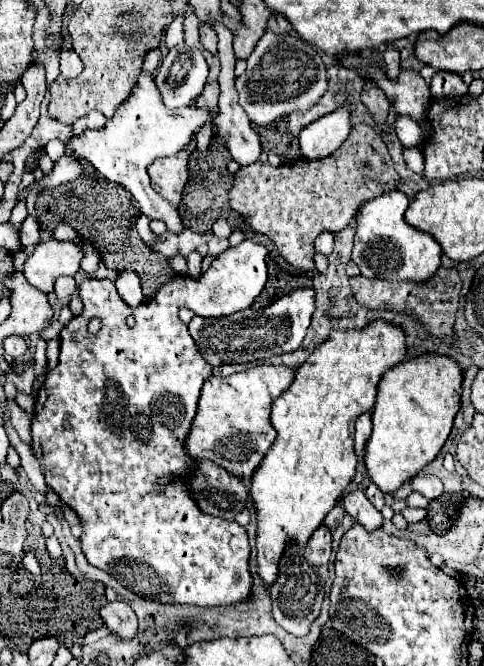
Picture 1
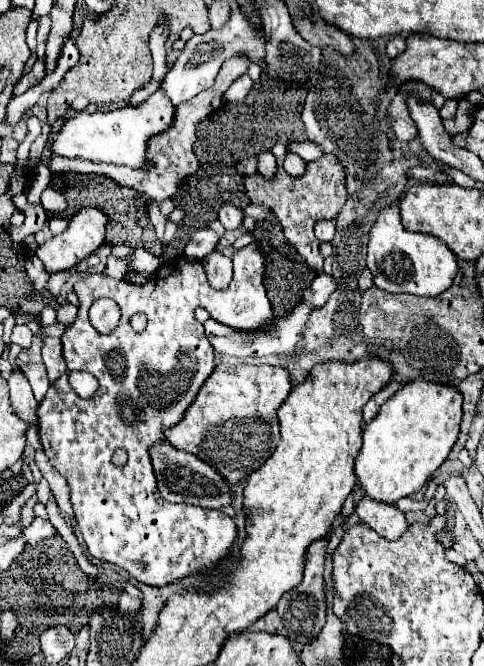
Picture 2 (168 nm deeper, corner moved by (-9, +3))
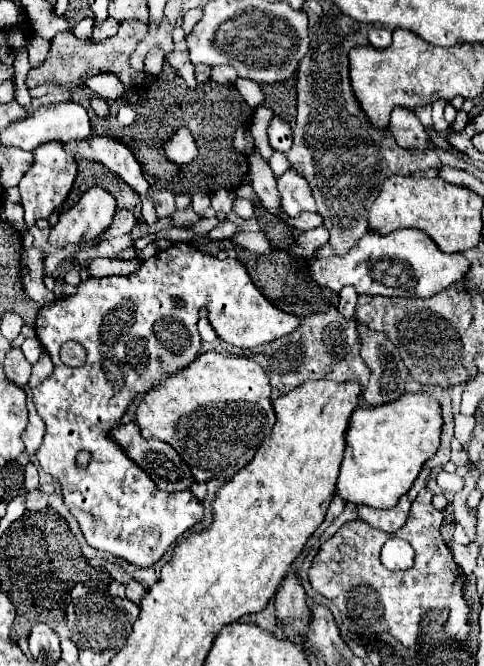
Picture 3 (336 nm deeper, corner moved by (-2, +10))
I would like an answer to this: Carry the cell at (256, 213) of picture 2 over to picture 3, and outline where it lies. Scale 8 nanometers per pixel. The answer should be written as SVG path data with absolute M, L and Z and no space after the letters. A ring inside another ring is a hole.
M301 212L299 214L299 218L290 218L287 215L281 217L281 219L291 228L297 228L297 230L301 230L301 232L305 232L305 230L313 230L313 228L319 228L321 224L323 224L323 218L321 218L321 214L317 214L317 212Z

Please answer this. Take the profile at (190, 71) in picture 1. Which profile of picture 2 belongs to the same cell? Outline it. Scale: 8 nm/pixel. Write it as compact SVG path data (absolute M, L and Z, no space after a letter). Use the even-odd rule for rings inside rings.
M234 9L234 11L230 11L230 17L228 17L228 21L226 21L226 25L222 29L210 29L204 35L194 35L186 43L182 55L176 61L176 67L172 67L166 73L164 83L162 83L162 91L166 95L170 95L170 101L174 105L178 105L182 101L188 101L188 99L196 97L198 93L202 93L204 89L214 85L214 77L218 75L222 63L228 57L244 55L248 61L262 65L264 57L266 57L264 45L266 45L264 27L262 25L254 25L252 19L242 9Z

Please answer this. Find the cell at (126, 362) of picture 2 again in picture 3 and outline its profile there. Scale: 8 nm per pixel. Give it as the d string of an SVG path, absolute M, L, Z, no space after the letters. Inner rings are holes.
M177 242L167 250L161 250L155 256L143 260L141 268L129 276L91 276L77 286L75 294L59 298L51 306L43 306L35 322L37 338L47 348L55 364L53 374L33 390L33 404L45 422L43 444L37 450L39 466L43 472L59 478L65 506L77 518L89 546L111 552L113 556L119 556L141 568L149 568L159 562L179 536L203 520L203 504L189 490L175 494L161 492L155 482L143 470L139 470L135 462L131 462L131 458L111 438L109 432L121 424L135 396L151 392L163 378L177 374L199 356L201 340L197 332L197 320L201 308L207 308L209 322L219 338L241 348L267 344L293 332L299 326L297 316L281 312L255 288L239 260L219 260L215 256L203 254L201 250L195 250L185 242ZM175 296L185 302L183 308L173 306L171 298ZM67 340L77 340L85 346L87 362L81 368L69 368L61 362L59 348ZM79 450L89 450L93 454L89 466L83 470L75 466L75 456Z

